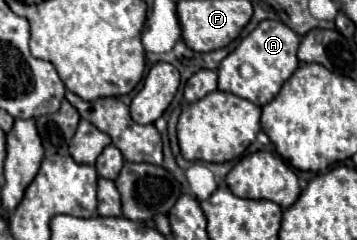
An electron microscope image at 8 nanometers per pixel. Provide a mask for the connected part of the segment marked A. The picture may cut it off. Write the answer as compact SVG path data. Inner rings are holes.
M262 20L246 38L242 38L242 42L222 60L220 68L218 68L218 90L222 92L230 92L236 94L240 98L250 100L256 106L264 106L268 104L282 88L282 84L296 72L296 68L300 66L298 58L296 58L296 50L300 44L300 36L290 30L288 26L284 26L278 20ZM248 62L254 68L254 76L252 78L242 78L240 76L240 66Z

